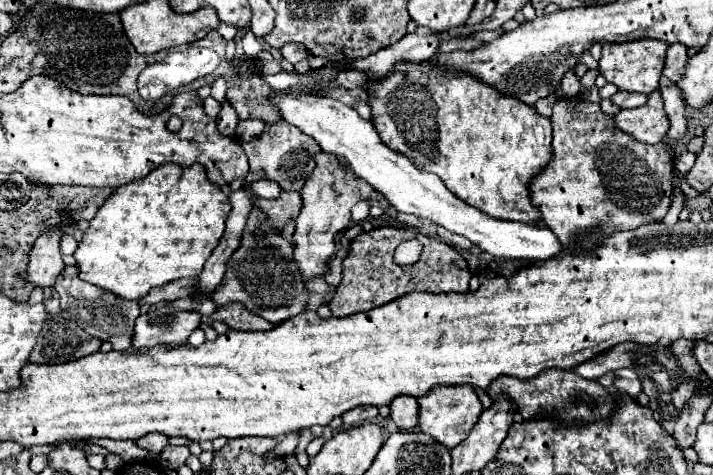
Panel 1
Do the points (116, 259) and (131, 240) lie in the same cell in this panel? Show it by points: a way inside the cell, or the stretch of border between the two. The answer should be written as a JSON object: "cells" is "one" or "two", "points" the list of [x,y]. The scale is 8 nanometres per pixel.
{"cells":"one","points":[[111,252],[120,249]]}

